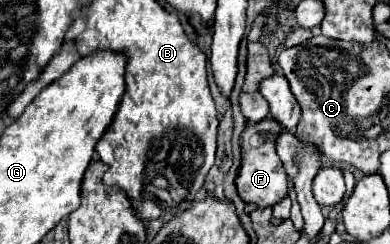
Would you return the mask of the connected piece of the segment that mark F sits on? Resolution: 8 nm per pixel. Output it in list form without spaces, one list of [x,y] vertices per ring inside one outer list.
[[[265,118],[257,124],[249,124],[241,134],[241,166],[237,174],[237,192],[245,204],[253,204],[257,208],[275,206],[287,196],[287,174],[279,156],[275,154],[275,138],[283,128],[277,122]]]

